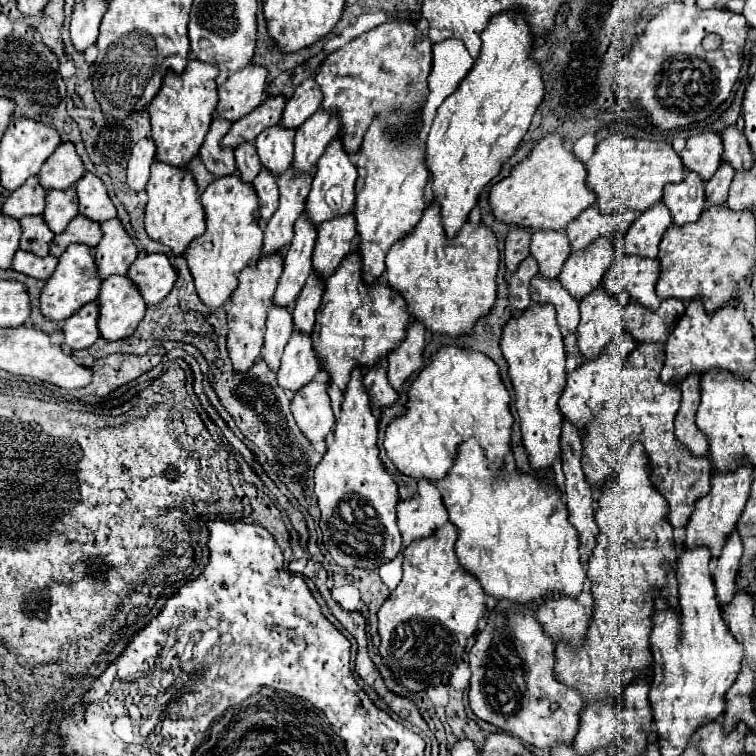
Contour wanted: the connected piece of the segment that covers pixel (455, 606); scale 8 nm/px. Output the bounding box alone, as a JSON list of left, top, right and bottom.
[378,523,486,691]

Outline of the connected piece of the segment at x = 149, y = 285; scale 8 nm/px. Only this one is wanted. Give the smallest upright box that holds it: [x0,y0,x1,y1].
[128,253,178,305]

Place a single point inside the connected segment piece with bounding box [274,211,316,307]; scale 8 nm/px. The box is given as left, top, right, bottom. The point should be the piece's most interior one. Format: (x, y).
(298, 263)

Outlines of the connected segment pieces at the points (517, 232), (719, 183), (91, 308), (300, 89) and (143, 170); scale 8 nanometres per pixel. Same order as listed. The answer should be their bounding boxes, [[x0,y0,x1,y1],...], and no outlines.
[[504,227,530,275],[706,161,734,205],[62,303,100,349],[280,75,322,129],[126,137,156,191]]

